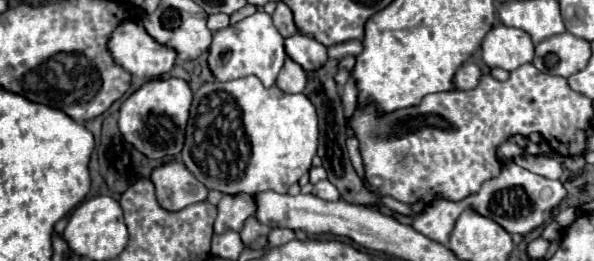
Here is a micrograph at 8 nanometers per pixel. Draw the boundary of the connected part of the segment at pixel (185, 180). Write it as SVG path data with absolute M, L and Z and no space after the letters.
M170 161L152 173L156 197L162 209L180 211L192 203L200 203L208 197L208 189L188 173L184 163Z

